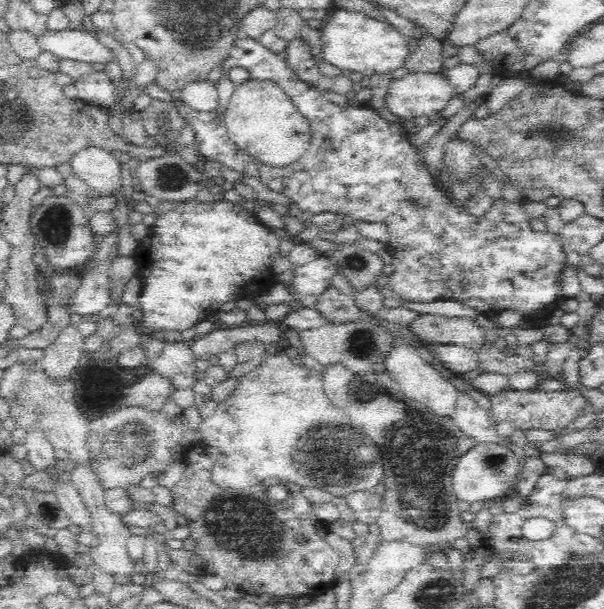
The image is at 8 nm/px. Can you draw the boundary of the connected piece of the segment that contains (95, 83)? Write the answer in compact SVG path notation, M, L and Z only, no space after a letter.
M94 71L91 75L74 81L78 99L86 103L113 106L113 85L104 71Z

